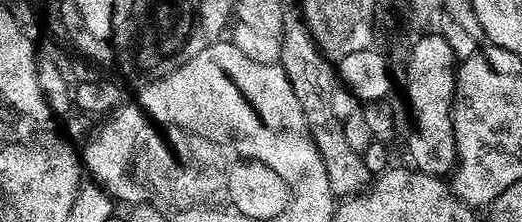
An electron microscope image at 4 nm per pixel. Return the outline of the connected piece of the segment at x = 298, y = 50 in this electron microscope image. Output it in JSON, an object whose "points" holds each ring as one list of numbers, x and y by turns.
{"points":[[299,17,284,18,279,44,279,63,293,85,293,97,297,97,297,105,301,105,301,113,307,122,311,139,317,145,317,153,321,153,321,161,325,163,329,189,337,197,358,195,371,186,373,176,369,169,365,169,362,154,354,151,349,141,345,141,343,119,335,112,335,99,331,96,335,87,337,88,337,71,332,60,319,51,319,46,312,41,307,28,303,26,302,18]]}

